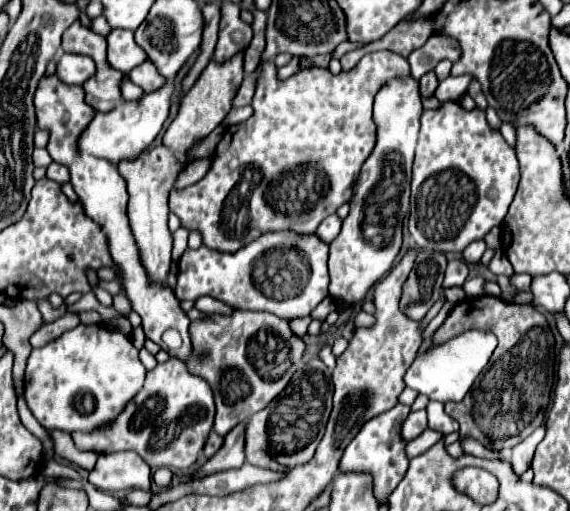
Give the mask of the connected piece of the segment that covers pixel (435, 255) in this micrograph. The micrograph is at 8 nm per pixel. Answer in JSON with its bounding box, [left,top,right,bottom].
[400,250,446,320]

